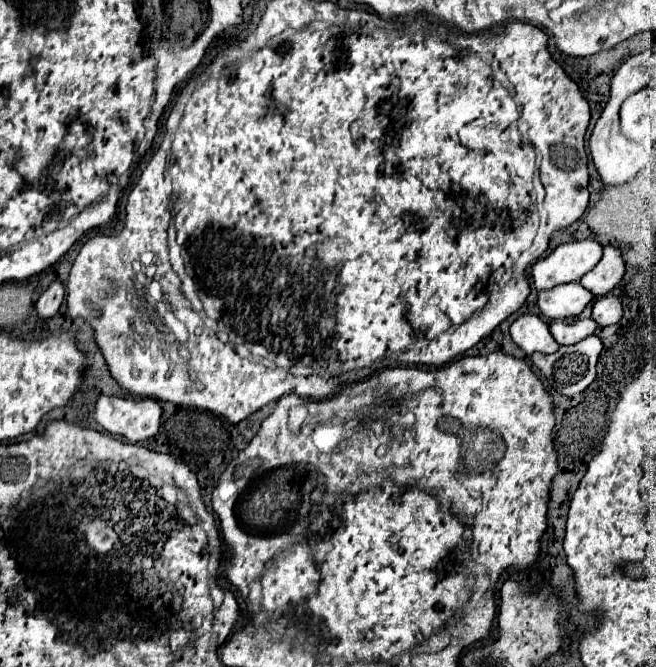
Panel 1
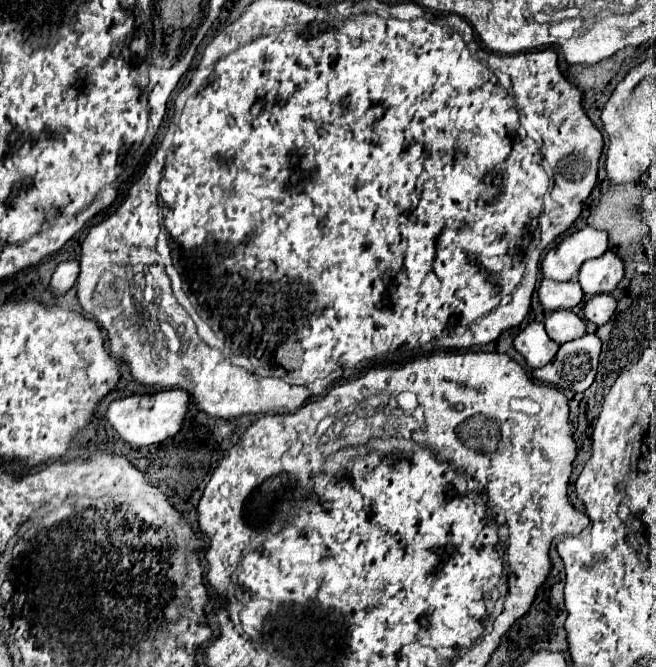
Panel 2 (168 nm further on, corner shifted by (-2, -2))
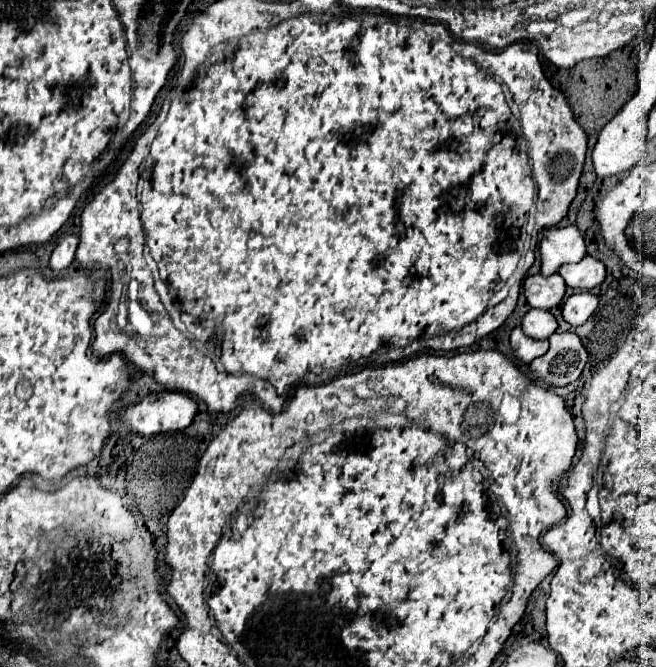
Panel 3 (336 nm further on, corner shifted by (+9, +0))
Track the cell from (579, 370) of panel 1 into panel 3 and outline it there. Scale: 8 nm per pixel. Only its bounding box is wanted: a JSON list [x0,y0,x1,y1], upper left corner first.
[530,332,586,386]

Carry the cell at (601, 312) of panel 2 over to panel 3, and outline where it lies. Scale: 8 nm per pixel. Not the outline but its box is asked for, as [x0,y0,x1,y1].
[562,292,598,326]

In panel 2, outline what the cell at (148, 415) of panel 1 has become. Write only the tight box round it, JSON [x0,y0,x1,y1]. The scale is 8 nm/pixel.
[109,388,189,446]

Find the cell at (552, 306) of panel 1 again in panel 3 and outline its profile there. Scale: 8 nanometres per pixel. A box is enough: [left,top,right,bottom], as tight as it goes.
[524,274,566,310]

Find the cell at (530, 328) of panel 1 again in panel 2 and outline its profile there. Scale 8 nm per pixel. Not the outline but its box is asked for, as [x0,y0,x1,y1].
[515,322,559,370]

